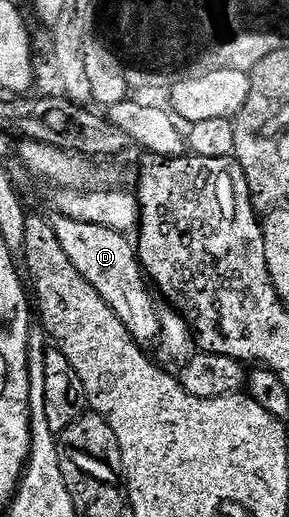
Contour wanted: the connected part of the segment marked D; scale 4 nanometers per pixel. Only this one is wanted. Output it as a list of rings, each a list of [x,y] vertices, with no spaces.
[[[59,216],[53,217],[51,224],[54,234],[58,236],[58,244],[62,244],[66,256],[70,256],[70,264],[74,264],[74,268],[78,268],[78,272],[90,280],[91,286],[98,291],[98,296],[102,296],[102,300],[114,308],[114,316],[126,324],[134,341],[141,344],[149,344],[155,338],[157,341],[162,334],[162,310],[156,307],[156,302],[152,299],[153,291],[140,265],[137,247],[128,243],[129,235],[102,228],[98,224],[82,224],[82,220]]]

